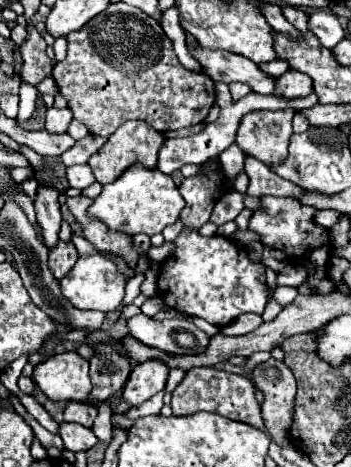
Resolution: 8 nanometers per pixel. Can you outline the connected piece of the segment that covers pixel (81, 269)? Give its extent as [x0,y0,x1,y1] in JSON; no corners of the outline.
[59,254,125,312]

